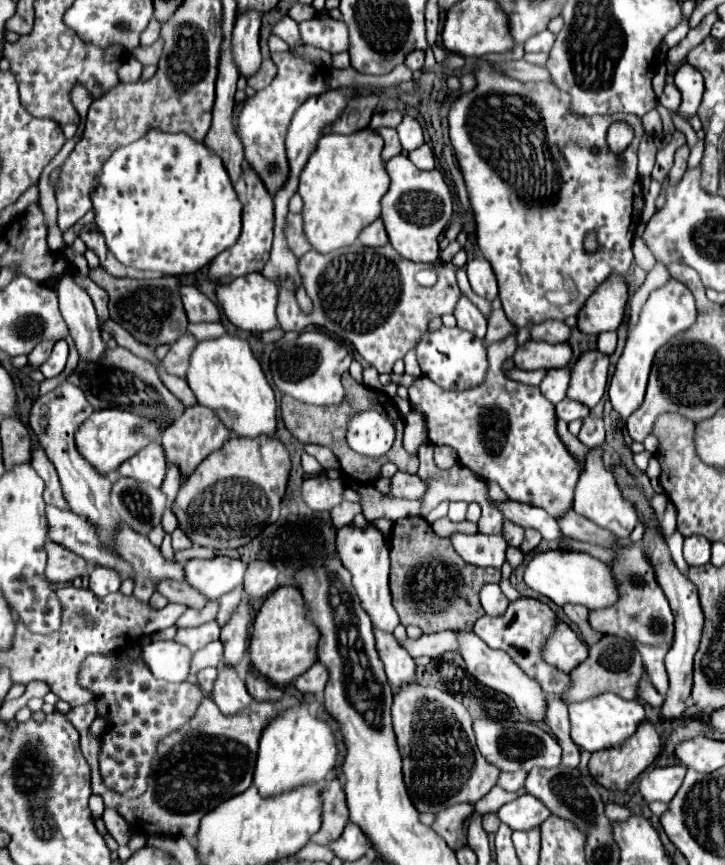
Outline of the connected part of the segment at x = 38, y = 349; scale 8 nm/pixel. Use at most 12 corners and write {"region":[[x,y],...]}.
{"region":[[42,341],[28,355],[30,367],[40,367],[48,361],[54,343]]}

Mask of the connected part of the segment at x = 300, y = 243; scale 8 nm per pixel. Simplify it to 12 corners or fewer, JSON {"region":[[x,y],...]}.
{"region":[[290,213],[286,241],[296,257],[312,247],[304,237],[302,215]]}

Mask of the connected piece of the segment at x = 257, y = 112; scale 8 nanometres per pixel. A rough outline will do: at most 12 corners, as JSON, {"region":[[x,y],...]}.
{"region":[[290,51],[276,79],[246,99],[238,133],[270,195],[288,179],[294,111],[328,91],[326,75]]}

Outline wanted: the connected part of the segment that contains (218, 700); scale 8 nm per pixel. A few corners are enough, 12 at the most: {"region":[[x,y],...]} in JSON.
{"region":[[218,665],[212,701],[224,715],[252,703],[238,673]]}

